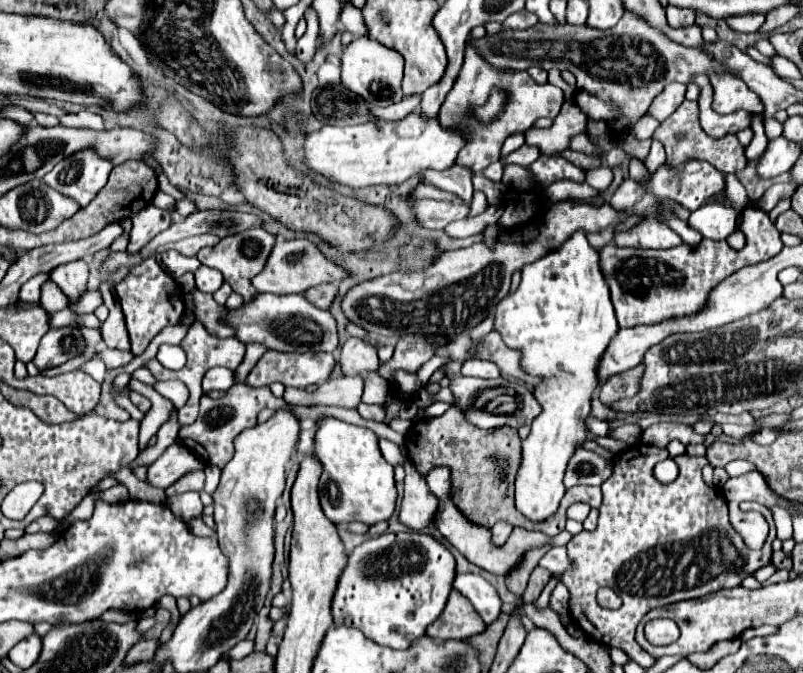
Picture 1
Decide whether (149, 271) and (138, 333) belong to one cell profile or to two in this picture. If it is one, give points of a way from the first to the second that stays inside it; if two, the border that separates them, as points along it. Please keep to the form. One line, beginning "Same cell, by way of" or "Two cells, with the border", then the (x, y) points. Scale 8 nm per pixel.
Same cell, by way of (146, 302)

